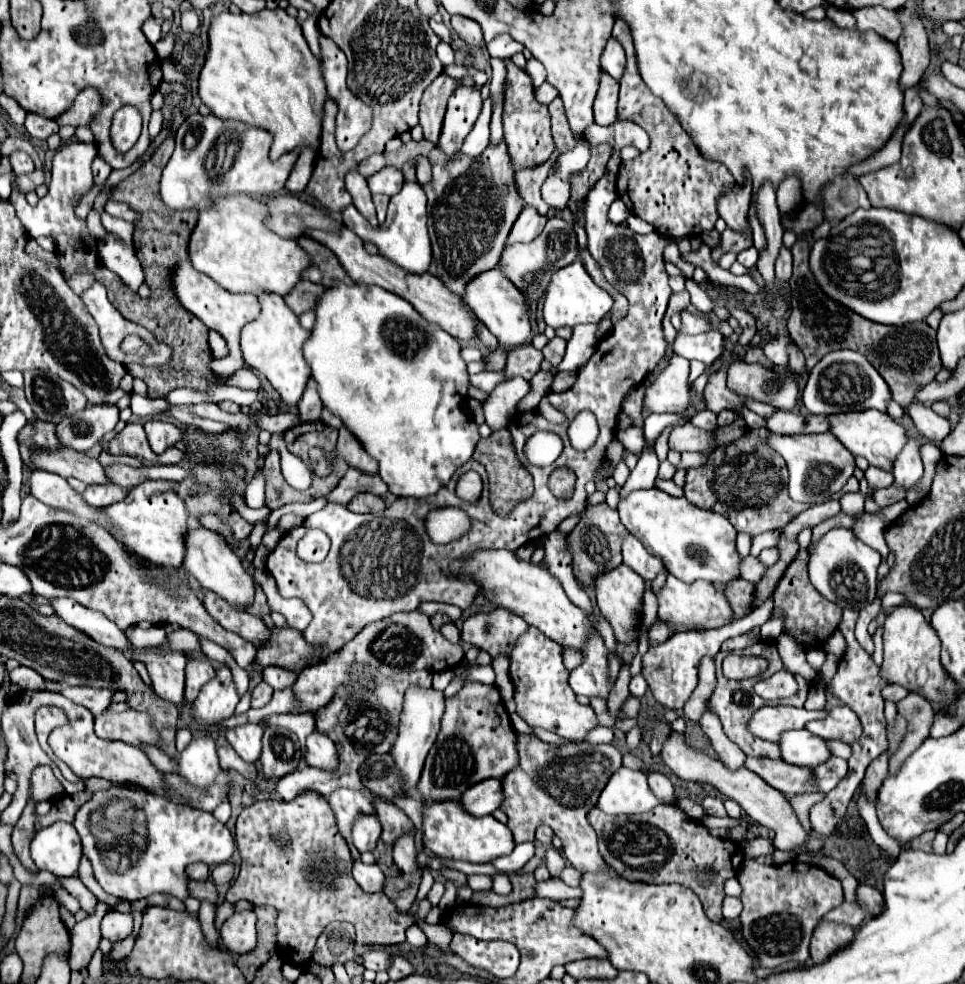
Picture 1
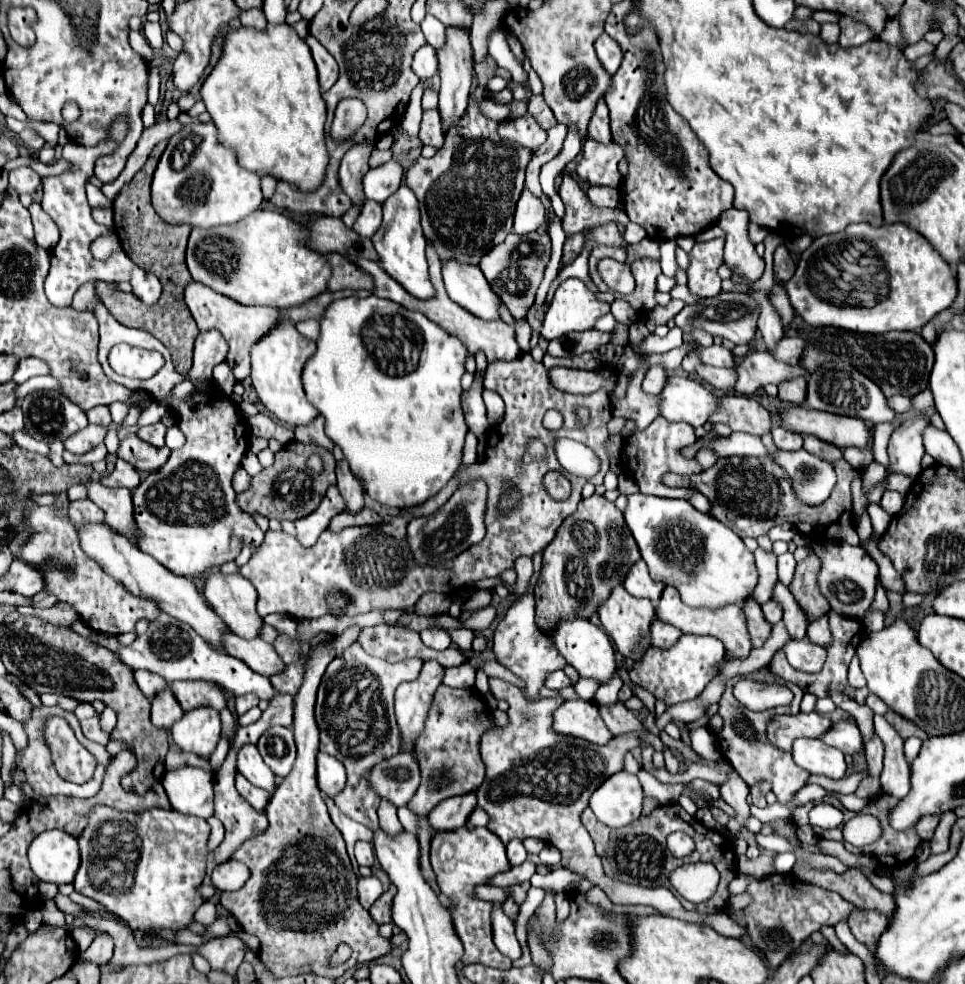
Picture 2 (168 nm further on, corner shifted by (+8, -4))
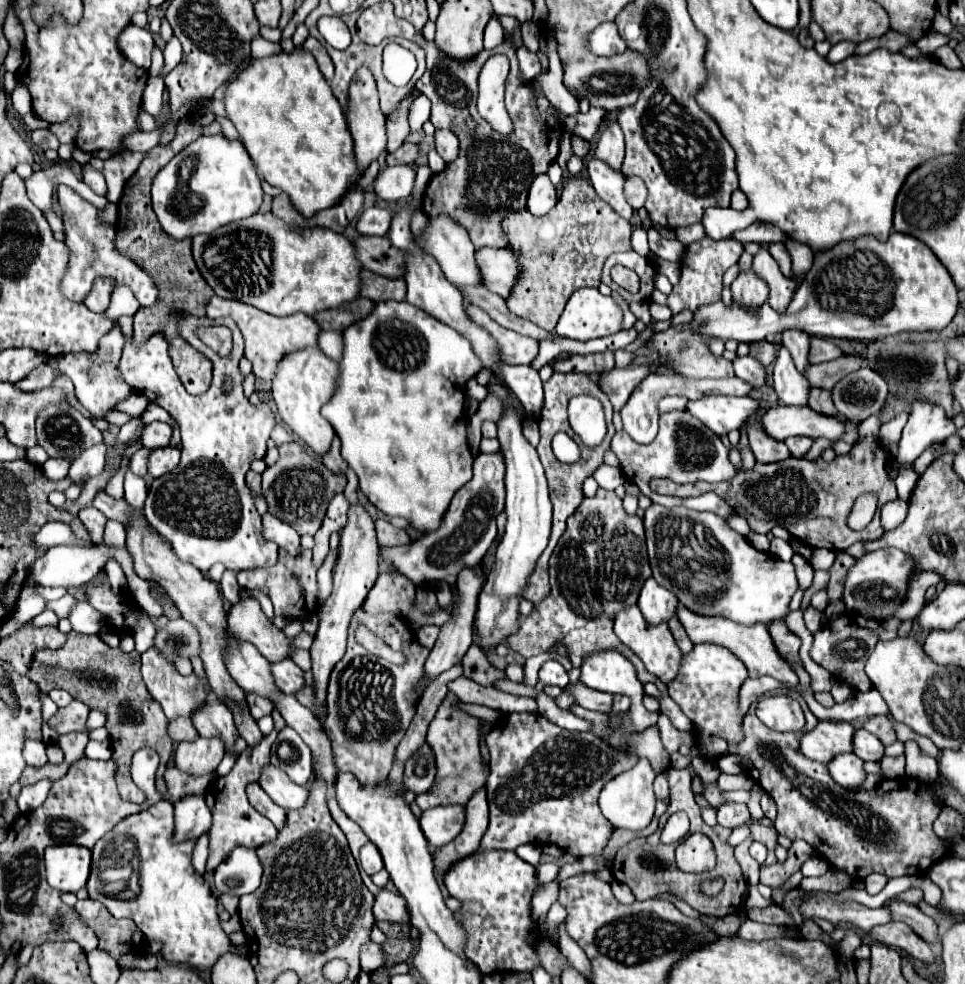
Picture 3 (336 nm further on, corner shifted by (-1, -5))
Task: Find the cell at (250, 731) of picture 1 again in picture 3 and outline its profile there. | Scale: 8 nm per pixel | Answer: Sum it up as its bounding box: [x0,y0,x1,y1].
[260,766,310,810]

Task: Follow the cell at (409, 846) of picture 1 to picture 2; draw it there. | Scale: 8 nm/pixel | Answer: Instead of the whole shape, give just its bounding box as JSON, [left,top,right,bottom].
[379,801,403,835]

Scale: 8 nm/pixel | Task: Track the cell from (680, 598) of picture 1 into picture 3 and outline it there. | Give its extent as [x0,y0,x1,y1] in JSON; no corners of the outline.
[678,606,798,686]

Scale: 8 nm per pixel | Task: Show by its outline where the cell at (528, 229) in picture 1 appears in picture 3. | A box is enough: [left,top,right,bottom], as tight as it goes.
[528,174,556,216]

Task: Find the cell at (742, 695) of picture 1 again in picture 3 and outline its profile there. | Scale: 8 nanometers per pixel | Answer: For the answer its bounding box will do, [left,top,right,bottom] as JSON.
[738,704,946,880]

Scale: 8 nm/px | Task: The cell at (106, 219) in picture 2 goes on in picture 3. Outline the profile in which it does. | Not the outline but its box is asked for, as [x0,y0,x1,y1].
[26,166,108,212]

